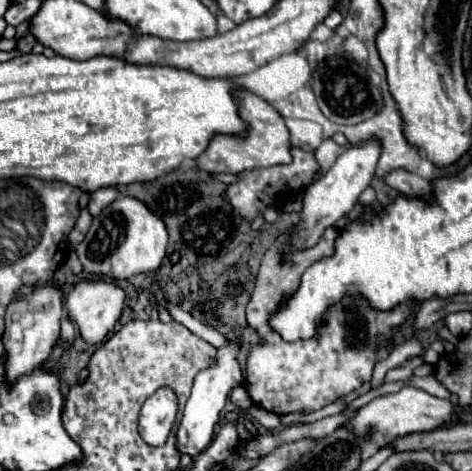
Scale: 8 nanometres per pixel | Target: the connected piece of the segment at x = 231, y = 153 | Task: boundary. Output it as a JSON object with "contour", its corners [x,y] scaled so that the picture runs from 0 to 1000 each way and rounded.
{"contour":[[[532,193],[498,197],[498,210],[506,214],[511,248],[523,253],[528,278],[523,291],[494,291],[494,287],[456,287],[439,312],[439,321],[417,338],[417,350],[447,367],[515,367],[532,363],[540,355],[578,355],[578,350],[604,350],[621,342],[617,316],[617,282],[591,244],[583,227],[574,227],[566,214],[549,210]]]}

